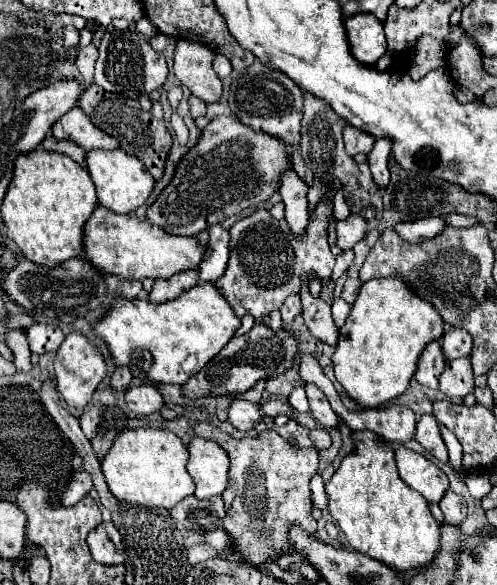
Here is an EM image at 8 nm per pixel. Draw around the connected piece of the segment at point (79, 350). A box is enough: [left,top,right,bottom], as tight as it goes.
[55,332,107,408]

